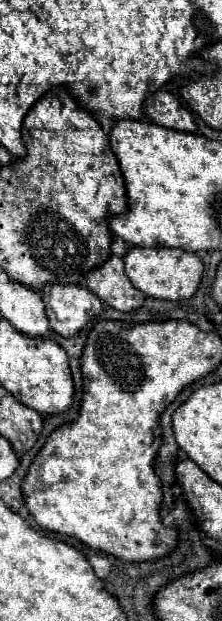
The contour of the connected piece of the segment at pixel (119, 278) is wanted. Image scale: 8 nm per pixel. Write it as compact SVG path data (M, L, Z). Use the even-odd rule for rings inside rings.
M112 255L98 269L90 271L86 275L86 285L106 305L124 313L138 311L146 301L146 295L136 291L128 281L128 275L124 273L124 261L116 255Z

